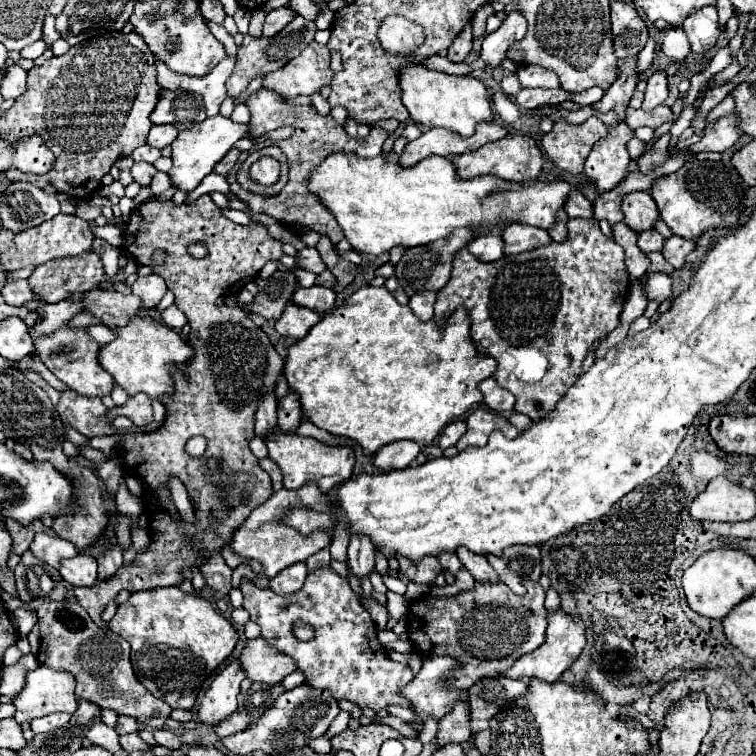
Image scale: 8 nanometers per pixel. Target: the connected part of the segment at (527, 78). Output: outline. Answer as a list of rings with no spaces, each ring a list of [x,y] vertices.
[[[522,65],[518,67],[516,71],[518,79],[520,79],[520,85],[522,87],[528,87],[528,89],[560,89],[560,81],[558,77],[544,69],[544,67],[538,67],[538,65]]]

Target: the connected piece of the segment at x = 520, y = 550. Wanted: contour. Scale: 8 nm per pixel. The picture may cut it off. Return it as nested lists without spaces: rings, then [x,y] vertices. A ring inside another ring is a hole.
[[[514,545],[504,549],[502,557],[486,557],[496,569],[502,583],[506,583],[516,595],[524,595],[524,581],[540,579],[540,547],[538,545]]]

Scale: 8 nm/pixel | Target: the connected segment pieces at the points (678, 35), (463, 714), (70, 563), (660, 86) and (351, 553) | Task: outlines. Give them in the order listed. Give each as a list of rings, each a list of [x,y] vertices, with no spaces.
[[[668,29],[666,31],[666,37],[662,41],[662,51],[674,59],[676,63],[684,63],[684,59],[688,57],[688,51],[690,51],[690,43],[688,43],[688,37],[684,33],[684,29]]]
[[[458,701],[454,705],[454,709],[440,719],[440,727],[438,727],[436,739],[438,739],[438,745],[448,745],[452,741],[464,743],[470,737],[472,737],[470,705],[464,703],[464,701]]]
[[[78,553],[78,557],[64,561],[64,565],[60,567],[60,575],[64,581],[68,581],[74,587],[80,587],[80,585],[90,587],[96,583],[96,559],[92,559],[90,555]]]
[[[658,71],[648,79],[648,87],[646,87],[646,99],[642,103],[644,111],[652,111],[658,105],[662,105],[668,97],[668,87],[666,87],[666,73]]]
[[[352,537],[348,545],[348,565],[358,581],[370,577],[376,567],[376,553],[368,537]]]

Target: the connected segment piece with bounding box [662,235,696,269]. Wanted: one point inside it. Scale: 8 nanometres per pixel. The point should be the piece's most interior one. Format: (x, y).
(676, 249)

